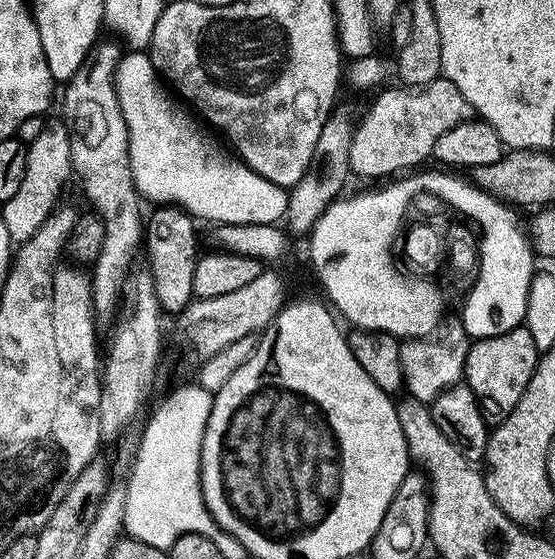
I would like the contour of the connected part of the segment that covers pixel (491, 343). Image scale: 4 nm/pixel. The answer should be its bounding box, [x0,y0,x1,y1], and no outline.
[464,328,539,416]

